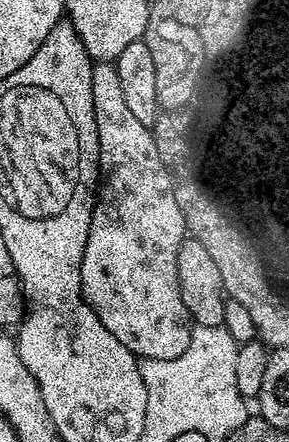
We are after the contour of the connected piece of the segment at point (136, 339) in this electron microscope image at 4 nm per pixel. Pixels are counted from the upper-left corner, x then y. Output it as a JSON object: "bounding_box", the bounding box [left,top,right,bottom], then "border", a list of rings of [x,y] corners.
{"bounding_box":[80,63,194,360],"border":[[[93,63],[92,93],[94,94],[94,118],[98,126],[102,183],[98,188],[96,205],[92,211],[92,221],[90,222],[90,234],[86,238],[86,250],[82,258],[82,290],[80,293],[84,295],[84,303],[94,310],[94,314],[98,314],[102,326],[106,326],[106,330],[110,330],[110,334],[114,334],[114,338],[118,338],[118,342],[122,342],[122,346],[126,346],[126,350],[133,352],[136,357],[146,360],[150,358],[158,358],[159,360],[178,358],[178,354],[182,354],[182,350],[186,350],[186,346],[190,346],[194,324],[189,319],[189,314],[182,300],[179,288],[178,252],[180,244],[183,243],[186,237],[186,229],[184,227],[184,215],[176,201],[176,191],[172,185],[172,175],[168,173],[167,166],[165,166],[158,154],[158,146],[156,145],[155,138],[152,137],[152,129],[142,126],[142,122],[138,122],[138,118],[134,118],[134,114],[130,114],[124,91],[122,91],[122,81],[118,78],[118,70],[115,63]]]}

